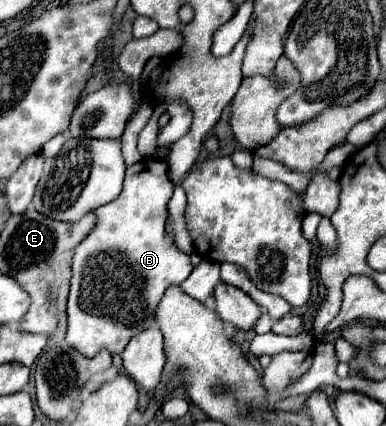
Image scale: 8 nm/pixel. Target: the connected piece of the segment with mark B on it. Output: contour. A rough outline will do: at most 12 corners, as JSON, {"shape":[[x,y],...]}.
{"shape":[[167,159],[127,167],[75,247],[67,343],[121,353],[193,271]]}

